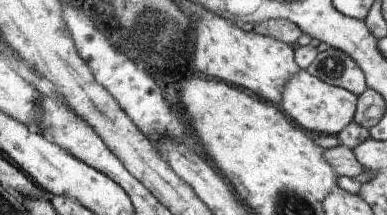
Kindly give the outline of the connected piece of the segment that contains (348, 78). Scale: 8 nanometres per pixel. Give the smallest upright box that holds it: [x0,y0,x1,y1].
[307,47,367,96]

